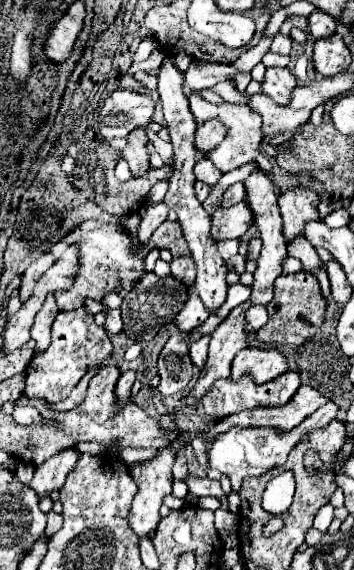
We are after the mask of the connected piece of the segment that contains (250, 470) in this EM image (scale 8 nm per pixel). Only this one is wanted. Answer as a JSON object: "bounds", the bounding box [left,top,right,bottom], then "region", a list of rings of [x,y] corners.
{"bounds":[208,401,338,491],"region":[[[328,401],[312,417],[308,417],[306,421],[302,421],[292,431],[280,431],[280,429],[274,429],[274,427],[232,427],[230,431],[220,433],[218,437],[214,437],[212,447],[208,451],[208,455],[210,455],[210,467],[218,469],[220,473],[226,473],[230,477],[230,481],[232,481],[232,489],[240,491],[240,485],[242,485],[244,477],[264,475],[264,473],[272,471],[274,467],[284,465],[286,459],[288,459],[288,453],[296,447],[296,443],[304,435],[308,435],[308,433],[324,427],[332,419],[336,419],[336,411],[338,411],[338,407],[332,401]]]}

